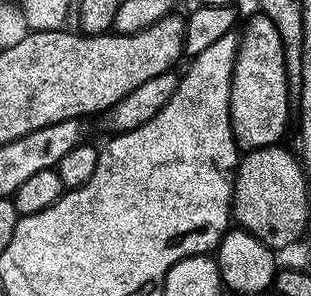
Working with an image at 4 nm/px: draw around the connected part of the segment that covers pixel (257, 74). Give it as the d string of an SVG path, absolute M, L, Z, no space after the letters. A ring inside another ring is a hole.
M257 16L247 26L247 31L242 31L239 44L239 60L235 69L233 80L233 96L231 97L231 123L235 133L235 143L240 151L250 152L280 145L284 141L287 129L291 126L291 105L293 99L290 96L289 78L286 75L285 48L281 35L273 20Z

